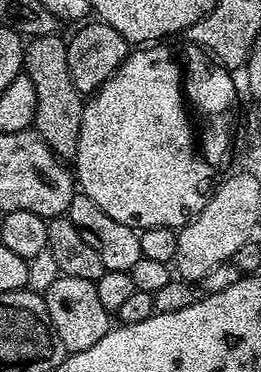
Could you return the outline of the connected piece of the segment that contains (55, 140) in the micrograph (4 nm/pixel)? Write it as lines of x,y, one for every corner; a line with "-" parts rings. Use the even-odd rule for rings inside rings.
57,34
29,39
24,50
24,72
30,82
34,82
34,94
38,94
34,131
44,139
48,149
61,158
76,155
84,109
82,93
70,82
70,66
66,66
67,49
65,37

